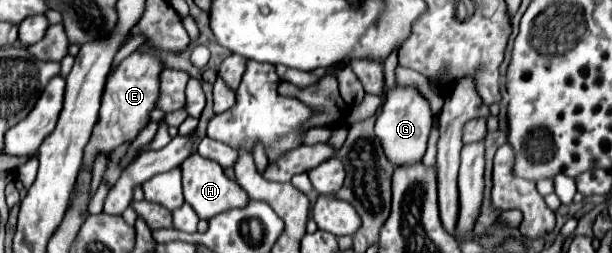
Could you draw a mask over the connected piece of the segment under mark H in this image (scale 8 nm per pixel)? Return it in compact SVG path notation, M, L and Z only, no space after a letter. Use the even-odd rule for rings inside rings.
M197 152L191 154L183 164L181 164L181 172L183 172L183 194L185 194L185 202L191 204L191 208L197 212L199 218L209 220L213 216L217 216L219 212L231 210L231 208L243 208L249 200L249 196L243 192L243 188L239 184L235 184L233 180L229 180L223 172L223 168L209 158L199 156Z

